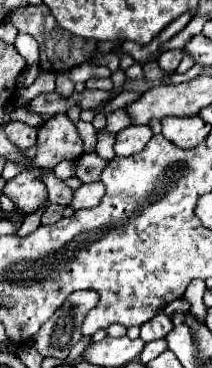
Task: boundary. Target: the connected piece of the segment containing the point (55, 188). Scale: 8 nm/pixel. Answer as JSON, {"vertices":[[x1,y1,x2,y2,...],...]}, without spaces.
{"vertices":[[47,170,45,176,43,176,43,182,49,190,49,202,53,204,59,204,59,206,71,206,71,200,73,200,73,190,63,182,59,180,53,170]]}

